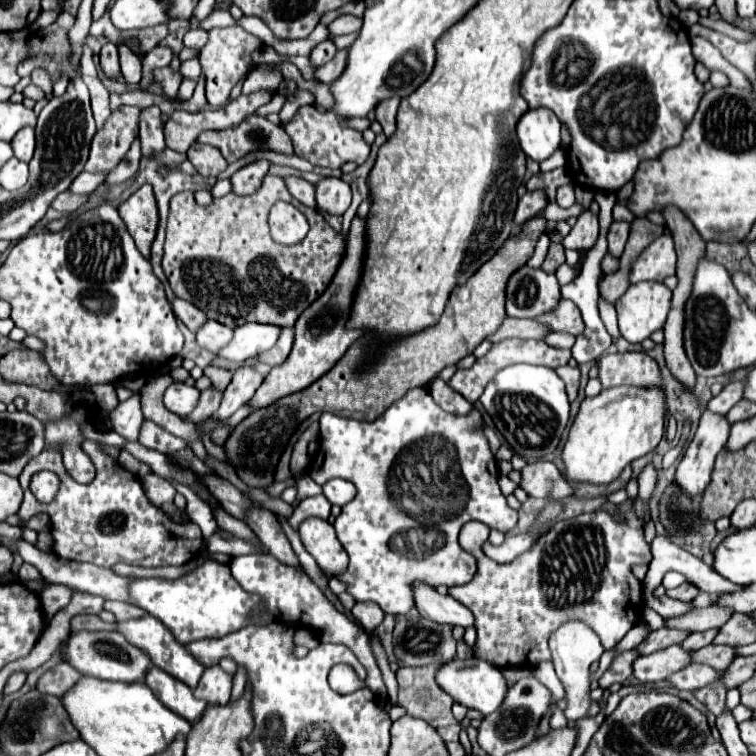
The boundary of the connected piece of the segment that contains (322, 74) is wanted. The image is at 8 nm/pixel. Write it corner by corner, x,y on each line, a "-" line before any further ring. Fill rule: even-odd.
347,48
338,50
335,58
333,58
329,64
323,64
321,68
317,68
315,78
317,78
317,80
321,80
321,82
325,82
325,84
335,82
335,78
339,78
339,74
341,74
341,72
345,70
345,66
347,66
347,58

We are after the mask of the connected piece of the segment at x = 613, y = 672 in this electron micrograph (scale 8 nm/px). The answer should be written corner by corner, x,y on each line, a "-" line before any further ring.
629,652
617,654
613,658
611,666
607,668
607,672
599,678
599,688
605,690
605,688
609,688
615,682
623,684
631,676
631,672
633,672
633,660
637,660
637,656
629,656

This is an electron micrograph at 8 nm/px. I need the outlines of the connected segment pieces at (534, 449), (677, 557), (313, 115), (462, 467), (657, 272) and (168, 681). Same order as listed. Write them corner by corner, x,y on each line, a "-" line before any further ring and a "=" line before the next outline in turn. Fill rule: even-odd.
515,364
497,372
487,384
483,396
479,398
487,414
493,418
495,428
505,436
509,446
523,458
539,460
555,452
561,434
569,420
569,400
565,392
565,382
547,366
=
655,536
651,554
653,554
653,560
651,560
649,572
643,580
643,586
647,592
653,592
661,584
667,570
675,570
675,572
683,574
689,584
693,584
701,592
709,592
713,596
743,590
743,586
737,586
737,584
721,578
721,574
717,574
701,558
675,546
667,536
=
313,104
301,106
297,110
297,114
287,124
281,124
281,128
291,136
293,146
295,146
295,154
299,158
309,160
315,166
341,168
349,160
355,164
363,164
369,156
369,150
371,150
371,146
363,140
361,132
355,132
353,128
341,126
341,122
335,118
333,112
321,112
=
413,388
413,390
409,390
409,392
407,392
407,394
405,394
405,396
401,398
401,400
397,400
397,402
393,402
393,404
391,404
391,406
389,406
389,408
387,408
387,410
385,410
385,412
383,412
383,414
381,414
381,416
379,416
377,420
373,420
373,422
361,422
361,420
353,420
353,418
339,418
339,416
335,416
335,414
327,414
327,412
325,412
325,414
321,414
321,420
319,420
319,433
321,437
321,440
319,440
319,452
315,454
315,458
311,461
309,465
308,473
311,474
311,478
313,478
313,480
315,480
315,482
317,482
319,486
323,486
323,484
325,484
327,480
331,480
331,478
343,478
343,480
349,480
349,482
353,482
353,484
355,484
355,488
357,488
357,496
355,496
355,500
353,500
353,502
349,502
347,506
343,506
343,510
341,510
341,514
339,514
339,516
337,516
337,520
335,520
335,530
337,530
337,538
341,540
341,544
343,544
343,548
345,548
345,550
347,550
347,554
349,554
349,568
347,568
347,572
345,572
345,574
341,574
341,576
339,576
339,580
343,580
343,582
345,582
345,584
349,586
349,588
347,588
347,592
349,592
349,594
353,594
357,602
375,602
375,604
379,604
379,606
381,606
381,610
383,610
385,614
403,614
405,610
409,610
409,608
413,608
413,592
411,592
411,582
415,582
415,580
425,580
425,582
427,582
429,586
433,586
433,588
437,588
439,584
445,584
445,586
461,586
461,584
467,584
467,582
469,582
469,580
471,580
471,578
475,576
475,570
477,570
477,562
475,562
475,558
473,558
473,556
471,556
471,554
469,554
467,550
463,550
463,548
461,548
461,544
459,544
459,532
461,532
461,528
463,528
463,524
465,524
465,522
471,522
471,520
477,520
477,522
483,522
483,524
487,524
489,528
495,528
495,530
499,530
499,532
503,532
503,534
507,534
509,530
513,530
513,528
515,528
515,524
517,524
517,512
513,512
513,510
511,510
511,508
507,506
507,502
505,502
505,496
503,496
503,494
501,494
501,490
499,490
499,484
497,484
497,476
499,476
499,468
497,468
497,460
495,460
495,456
493,456
493,454
491,454
491,450
489,450
489,442
487,442
487,438
485,438
485,436
483,436
481,432
477,432
477,430
475,430
475,426
479,426
479,424
481,424
481,418
479,418
477,414
467,414
467,416
455,416
455,414
449,414
449,412
445,412
445,410
441,410
441,408
439,408
439,406
437,406
437,404
433,402
433,398
431,398
431,394
429,394
427,390
423,390
423,388
-
425,438
445,438
445,442
449,442
449,444
453,446
453,450
455,450
455,452
449,452
449,448
445,448
445,450
441,450
441,456
445,456
445,460
453,460
453,464
449,464
449,466
451,466
451,470
449,470
449,474
455,474
455,472
457,472
457,464
459,464
459,476
455,476
455,478
451,478
451,482
457,482
457,484
451,484
451,522
447,522
447,520
445,520
445,522
441,522
441,518
439,518
439,520
435,520
435,518
431,520
431,518
429,518
429,520
425,520
425,522
423,522
423,520
419,520
419,518
415,518
413,514
409,514
407,510
403,510
403,508
401,508
401,506
399,506
399,504
397,504
397,502
395,502
395,500
391,498
391,494
389,494
389,488
387,488
387,480
389,480
389,470
391,470
391,466
393,466
393,462
395,462
395,458
397,458
397,454
399,454
399,452
401,452
401,450
403,450
405,446
409,446
411,442
417,442
417,440
425,440
-
423,526
425,526
425,530
423,530
425,534
423,534
423,536
427,536
427,534
431,534
431,532
437,532
437,530
441,530
441,532
437,532
437,534
441,534
441,550
435,550
435,548
431,550
431,548
425,548
423,544
421,544
421,548
419,548
419,544
417,544
417,546
405,546
405,544
399,544
399,548
397,548
397,544
391,544
391,540
393,540
393,536
397,536
397,534
399,534
399,536
405,536
405,534
407,534
409,530
419,530
419,528
423,528
=
659,236
655,242
645,248
645,252
637,258
631,270
631,284
643,282
643,280
655,280
663,282
667,276
675,274
675,248
671,236
=
151,666
147,670
143,682
153,690
153,694
157,694
157,698
161,698
161,702
165,702
165,706
169,706
169,710
181,714
181,718
189,722
195,722
207,708
207,702
197,700
189,686
165,674
157,666

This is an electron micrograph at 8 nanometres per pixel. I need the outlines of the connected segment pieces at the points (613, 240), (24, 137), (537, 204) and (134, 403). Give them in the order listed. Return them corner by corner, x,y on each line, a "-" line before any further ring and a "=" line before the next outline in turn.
613,222
609,226
609,232
607,232
607,242
609,242
609,254
613,258
619,258
623,248
625,248
625,242
627,242
627,236
629,236
629,224
627,222
=
27,126
25,130
17,132
15,138
11,140
11,148
15,158
19,158
21,162
29,162
33,158
33,150
35,150
35,130
31,126
=
543,190
527,192
527,194
519,200
519,206
517,206
517,212
515,212
515,224
527,222
529,218
537,216
539,212
543,212
545,206
547,206
547,194
545,194
=
131,396
127,402
119,402
119,406
111,412
113,430
123,436
127,442
135,442
139,436
139,426
143,422
139,398

